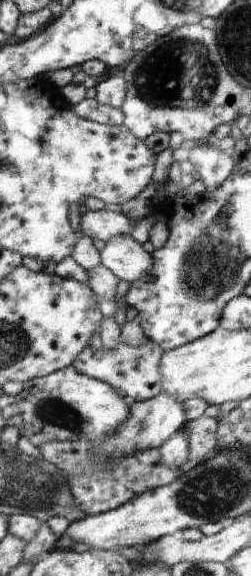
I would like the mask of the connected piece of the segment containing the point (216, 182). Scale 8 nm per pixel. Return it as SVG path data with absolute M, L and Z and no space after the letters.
M217 147L195 148L191 150L188 160L199 172L201 182L209 194L217 190L235 171L233 158Z

